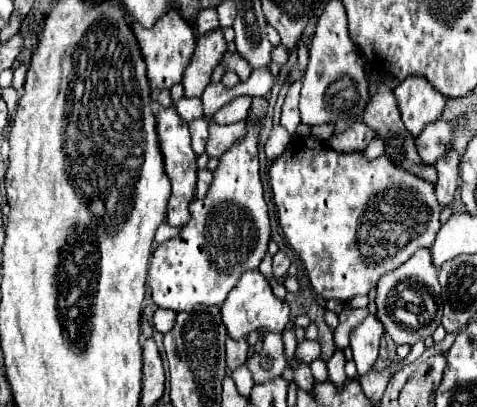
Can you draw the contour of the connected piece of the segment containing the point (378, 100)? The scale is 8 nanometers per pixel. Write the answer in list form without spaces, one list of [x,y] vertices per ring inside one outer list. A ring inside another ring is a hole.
[[[384,84],[378,86],[376,94],[374,94],[372,100],[368,102],[368,108],[364,108],[364,122],[366,122],[370,128],[376,128],[376,130],[378,130],[378,134],[380,134],[380,136],[384,138],[384,142],[386,142],[386,154],[390,154],[396,164],[400,164],[404,170],[414,172],[416,176],[420,176],[420,178],[424,178],[424,180],[428,180],[428,182],[436,182],[438,172],[436,172],[434,166],[426,166],[426,164],[420,160],[420,156],[418,156],[418,152],[416,152],[416,146],[414,146],[414,138],[410,136],[410,132],[404,128],[404,124],[402,124],[402,120],[400,120],[400,110],[398,110],[398,104],[396,104],[396,96],[394,96],[394,92],[392,92],[388,86],[384,86]]]

